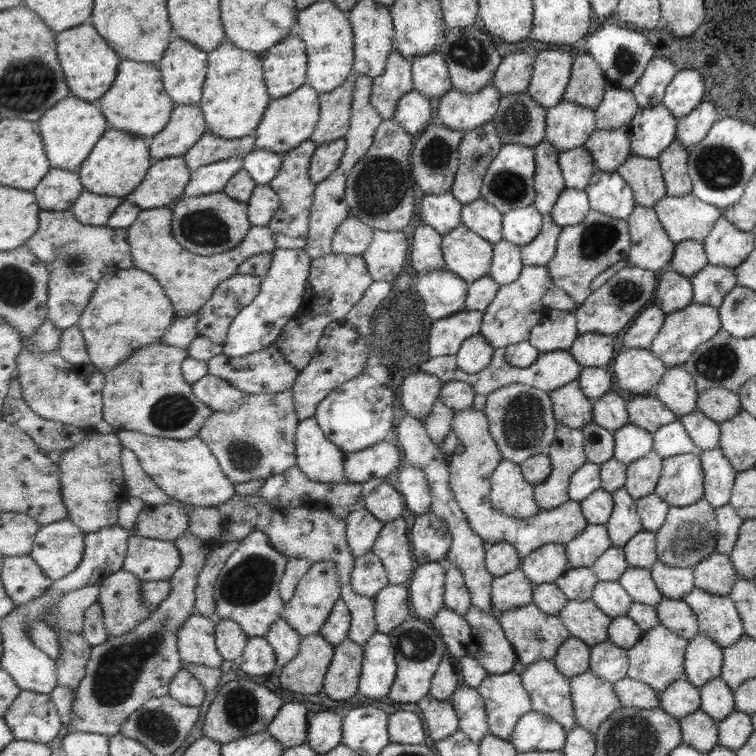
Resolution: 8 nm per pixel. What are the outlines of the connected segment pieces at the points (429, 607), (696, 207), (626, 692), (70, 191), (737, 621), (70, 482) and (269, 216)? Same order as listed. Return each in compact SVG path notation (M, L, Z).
M430 562L417 567L410 580L413 610L418 618L431 622L445 607L445 581L447 569L443 562Z
M692 193L664 196L654 208L675 244L682 240L702 242L721 215L720 209Z
M624 678L614 683L622 706L627 708L659 708L660 695L645 681Z
M50 168L45 180L32 191L36 193L42 210L62 211L72 209L85 190L77 172Z
M694 587L683 597L699 622L699 632L721 645L731 646L744 634L741 619L734 601L728 596L719 597Z
M93 432L87 442L63 452L59 466L68 519L87 534L119 524L120 504L130 497L122 461L124 448L116 433Z
M270 184L255 187L252 199L248 202L248 217L255 226L268 226L281 206L280 195Z

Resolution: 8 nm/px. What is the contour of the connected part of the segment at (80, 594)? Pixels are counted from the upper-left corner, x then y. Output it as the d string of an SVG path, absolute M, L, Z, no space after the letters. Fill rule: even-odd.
M101 584L83 587L68 592L63 600L58 602L58 609L52 614L49 626L55 630L69 631L82 634L84 631L85 615L89 607L99 603Z

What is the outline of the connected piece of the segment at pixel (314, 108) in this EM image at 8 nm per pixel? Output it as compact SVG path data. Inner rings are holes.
M306 82L291 95L272 99L268 111L264 114L264 119L255 131L256 148L284 155L311 138L320 118L320 92Z

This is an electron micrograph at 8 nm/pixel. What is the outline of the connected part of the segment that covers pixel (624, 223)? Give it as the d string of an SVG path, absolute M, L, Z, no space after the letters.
M592 210L583 223L563 228L556 255L547 267L555 286L564 288L565 292L573 296L579 308L592 294L592 284L597 276L621 260L627 259L631 247L632 235L628 220Z

